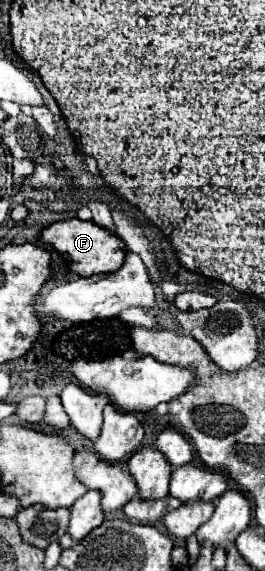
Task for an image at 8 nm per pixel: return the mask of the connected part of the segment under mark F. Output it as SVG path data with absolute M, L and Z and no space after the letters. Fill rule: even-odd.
M81 219L57 221L39 231L39 241L53 247L53 251L65 255L69 259L71 273L79 277L89 277L95 273L113 273L123 265L125 259L125 243L119 237L95 225L93 221L81 221Z

